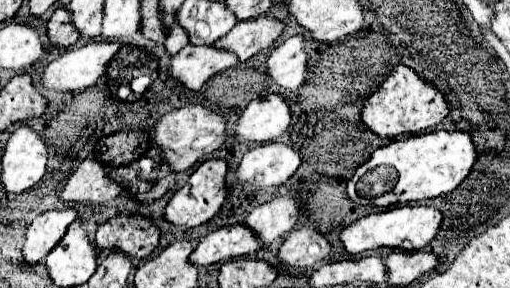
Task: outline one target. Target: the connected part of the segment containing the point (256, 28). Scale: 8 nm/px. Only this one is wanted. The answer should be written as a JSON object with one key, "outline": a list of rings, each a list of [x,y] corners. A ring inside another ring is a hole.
{"outline":[[[261,17],[237,23],[223,39],[217,39],[213,47],[233,53],[239,63],[271,47],[273,41],[283,33],[283,23],[275,17]]]}

